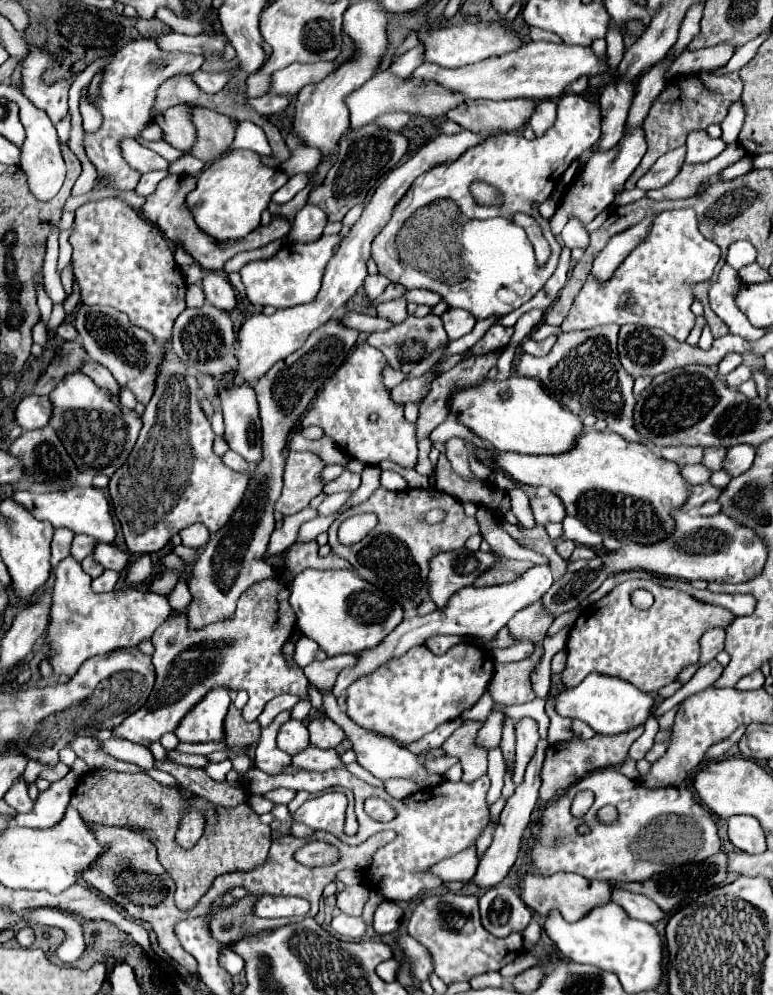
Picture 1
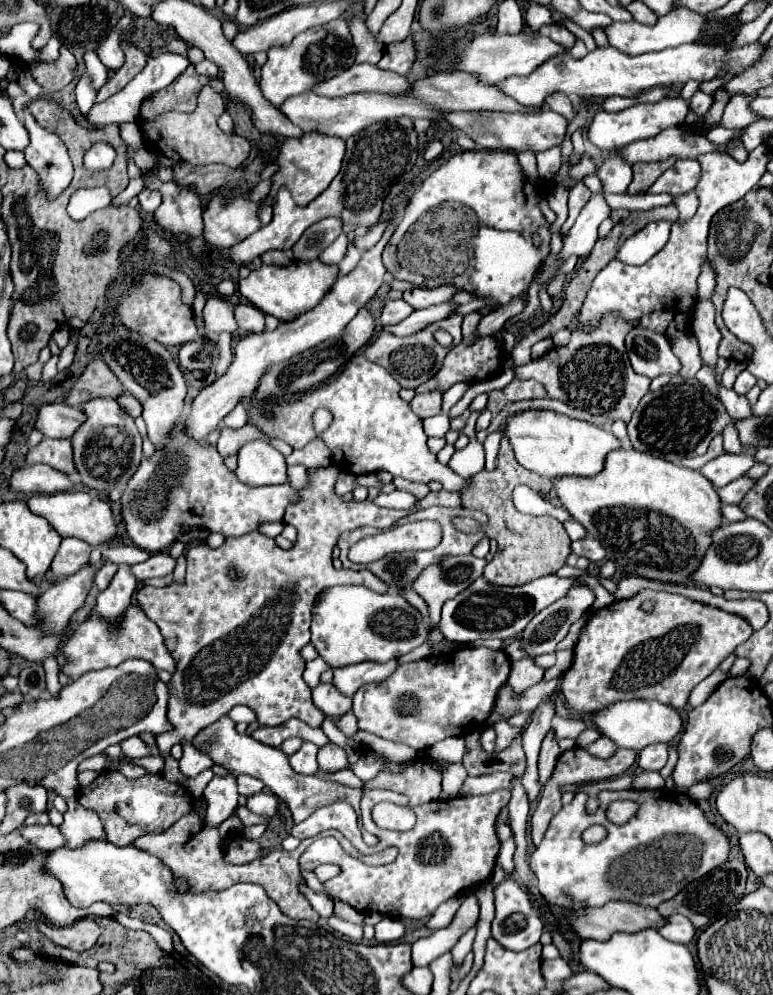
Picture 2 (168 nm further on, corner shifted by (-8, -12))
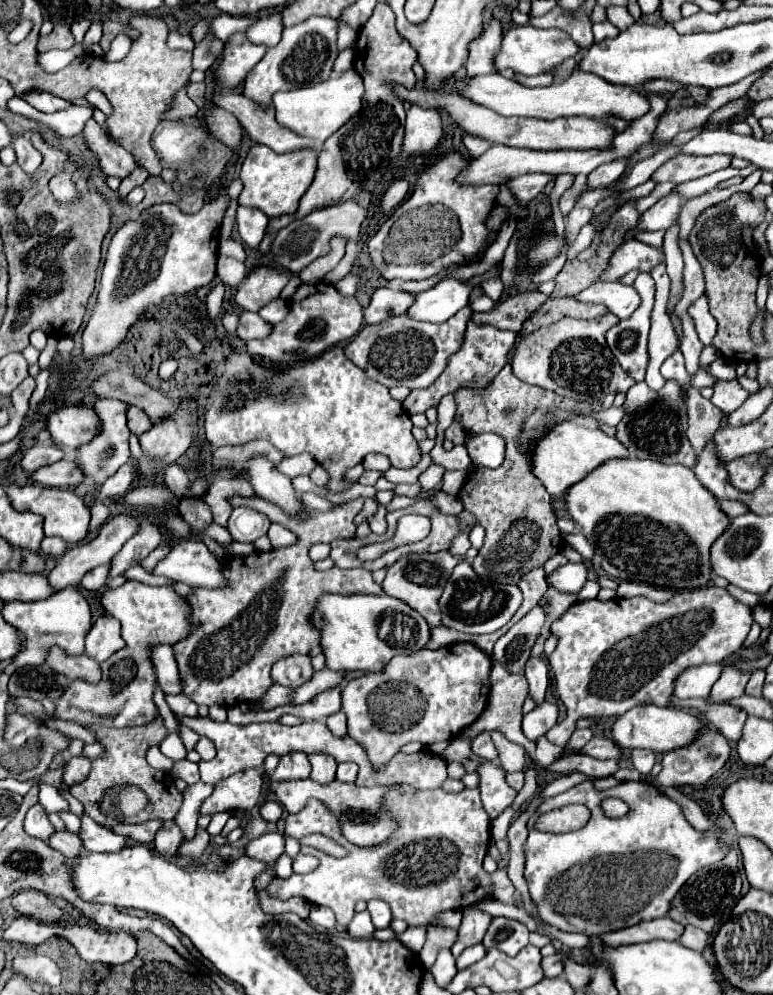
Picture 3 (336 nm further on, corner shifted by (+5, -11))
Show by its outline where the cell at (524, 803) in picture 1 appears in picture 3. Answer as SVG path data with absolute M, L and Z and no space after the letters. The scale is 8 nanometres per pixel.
M544 701L524 715L522 731L530 741L536 741L540 735L544 735L548 729L556 725L556 719L558 719L558 705Z

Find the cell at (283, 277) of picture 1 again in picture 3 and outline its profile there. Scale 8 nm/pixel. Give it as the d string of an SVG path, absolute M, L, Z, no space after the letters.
M218 257L218 277L230 285L230 287L238 287L242 283L242 279L246 277L246 267L244 263L232 259L232 257Z

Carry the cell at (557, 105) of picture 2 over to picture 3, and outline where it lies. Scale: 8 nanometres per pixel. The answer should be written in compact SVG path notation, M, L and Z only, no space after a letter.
M516 73L514 79L524 79L524 85L552 85L552 81L554 81L554 77L550 73L538 75L538 77L526 77L526 75Z

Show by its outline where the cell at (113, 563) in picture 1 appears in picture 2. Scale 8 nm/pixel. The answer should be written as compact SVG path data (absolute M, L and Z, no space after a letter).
M161 552L161 554L151 556L151 558L149 558L147 562L143 562L143 564L131 566L131 574L133 574L139 582L143 582L143 580L149 580L149 578L167 576L167 574L173 572L173 568L175 568L175 560L173 560L169 554Z

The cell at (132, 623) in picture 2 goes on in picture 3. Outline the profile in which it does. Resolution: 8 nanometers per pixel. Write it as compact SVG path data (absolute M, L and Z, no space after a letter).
M156 645L152 649L154 669L158 677L158 685L166 695L180 695L184 685L178 673L178 663L174 659L174 651L170 645Z

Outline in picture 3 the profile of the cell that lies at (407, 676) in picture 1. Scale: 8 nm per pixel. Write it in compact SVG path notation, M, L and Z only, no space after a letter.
M452 643L434 651L418 651L418 655L398 655L386 665L382 675L362 675L342 687L342 711L348 717L348 735L364 747L374 771L386 767L400 747L410 741L424 745L452 741L484 711L490 689L490 669L490 657L472 643Z

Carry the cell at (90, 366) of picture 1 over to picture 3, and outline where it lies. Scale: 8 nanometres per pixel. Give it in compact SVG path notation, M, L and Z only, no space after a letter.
M130 407L130 411L128 411L128 427L130 427L130 431L134 433L134 435L142 435L142 433L146 433L146 431L150 431L150 427L152 427L154 423L150 421L150 417L140 409L140 407Z

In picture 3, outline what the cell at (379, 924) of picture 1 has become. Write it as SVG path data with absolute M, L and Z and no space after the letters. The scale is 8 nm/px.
M362 911L362 913L356 913L352 917L352 921L348 923L348 935L350 937L360 937L360 939L366 939L366 937L372 937L374 933L374 925L370 921L370 913L368 911Z

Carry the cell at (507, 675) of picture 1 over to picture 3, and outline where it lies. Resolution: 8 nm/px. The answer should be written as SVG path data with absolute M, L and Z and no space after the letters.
M464 737L454 739L454 741L448 745L448 749L444 751L442 757L444 757L446 761L458 761L458 763L462 763L462 765L466 767L468 773L474 773L476 763L482 761L482 757L478 757L478 755L472 753L472 749L470 749L470 741L464 739Z

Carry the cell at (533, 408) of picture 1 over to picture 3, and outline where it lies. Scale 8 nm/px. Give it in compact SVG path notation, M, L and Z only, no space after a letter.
M580 421L560 423L546 437L538 441L538 445L530 453L530 463L534 475L544 483L546 491L552 497L564 497L564 493L578 481L582 481L590 471L600 467L610 459L626 459L626 447L616 439L606 435L602 429L590 429Z

